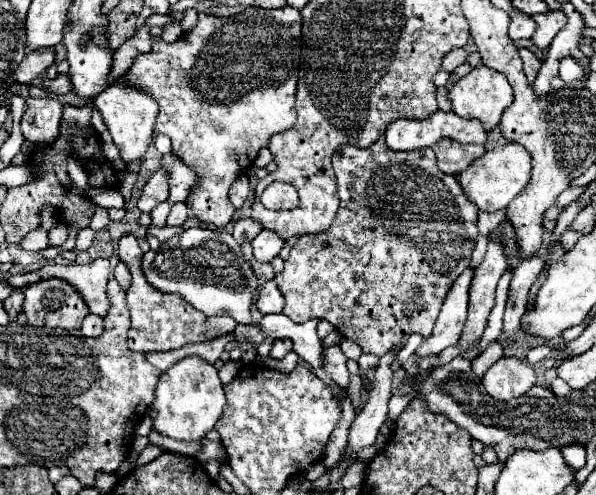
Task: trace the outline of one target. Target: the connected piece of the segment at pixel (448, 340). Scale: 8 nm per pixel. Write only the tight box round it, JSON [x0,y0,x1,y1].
[416,266,474,356]

